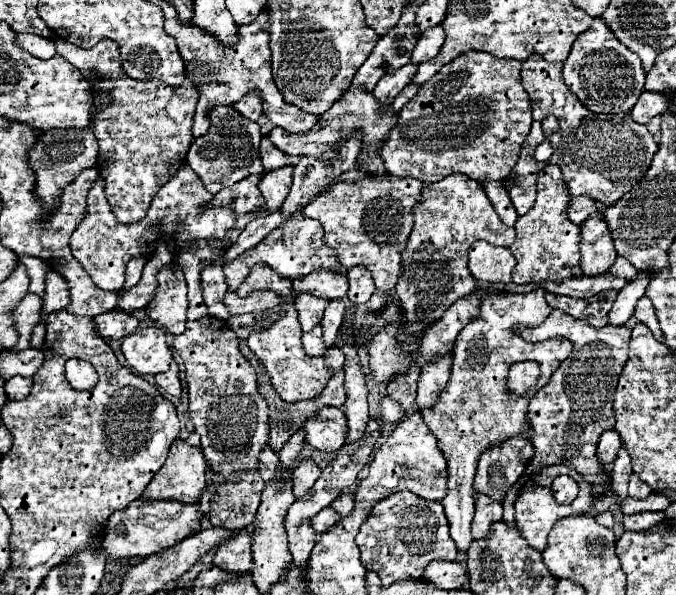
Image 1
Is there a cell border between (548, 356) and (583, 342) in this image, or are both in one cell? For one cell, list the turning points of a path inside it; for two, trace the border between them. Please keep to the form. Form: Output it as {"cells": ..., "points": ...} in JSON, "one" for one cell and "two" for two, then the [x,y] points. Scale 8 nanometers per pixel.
{"cells":"two","points":[[535,342],[554,337],[565,337],[572,343],[573,349],[570,356],[565,361],[562,361],[560,367],[554,371],[552,376]]}

